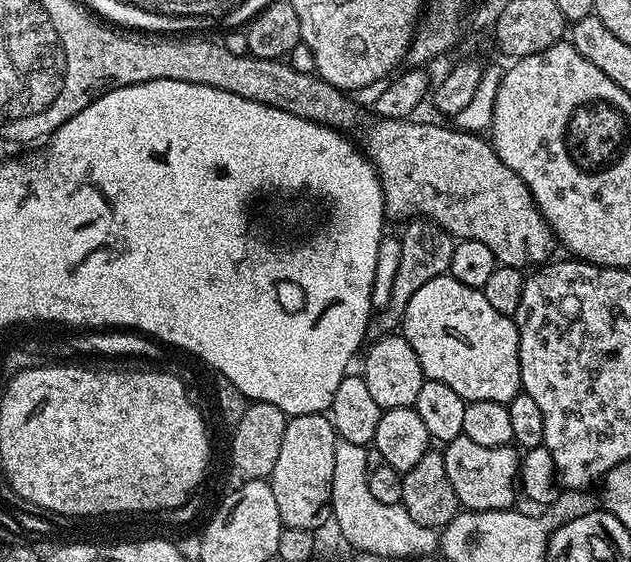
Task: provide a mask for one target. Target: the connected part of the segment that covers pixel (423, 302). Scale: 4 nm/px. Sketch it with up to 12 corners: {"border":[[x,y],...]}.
{"border":[[441,274],[399,330],[466,402],[521,390],[516,321]]}

